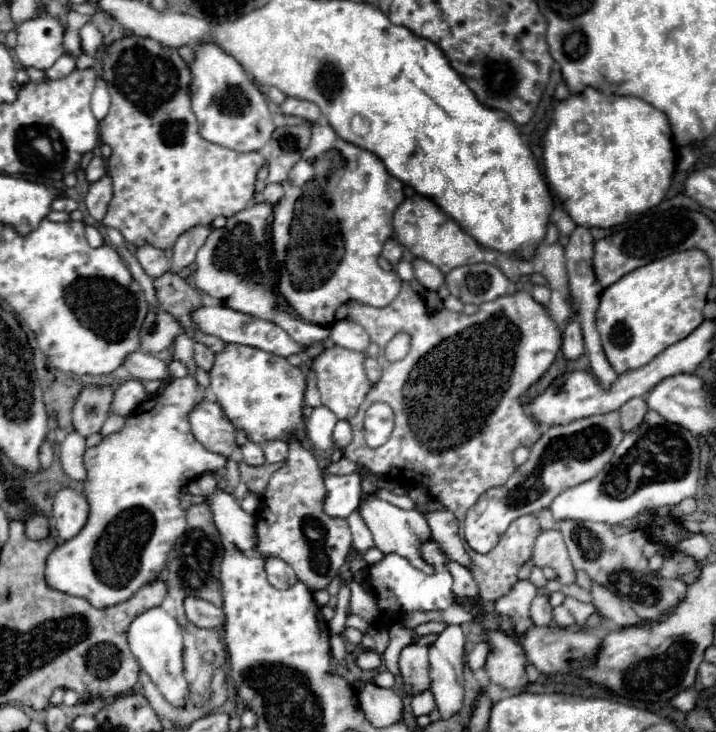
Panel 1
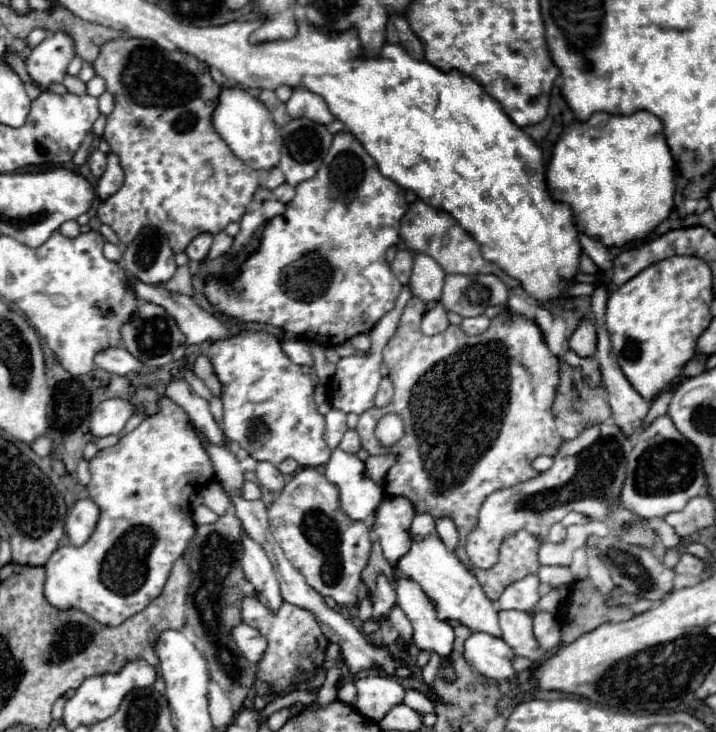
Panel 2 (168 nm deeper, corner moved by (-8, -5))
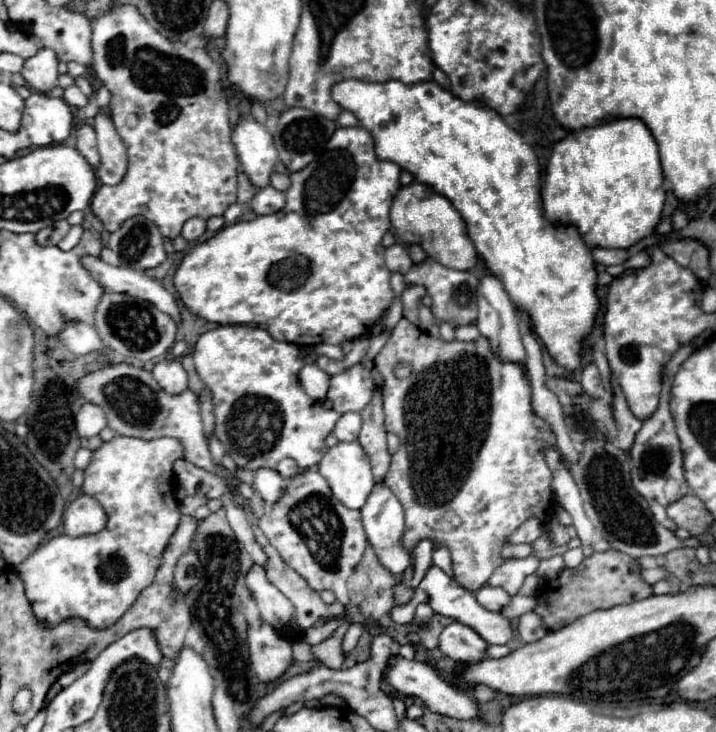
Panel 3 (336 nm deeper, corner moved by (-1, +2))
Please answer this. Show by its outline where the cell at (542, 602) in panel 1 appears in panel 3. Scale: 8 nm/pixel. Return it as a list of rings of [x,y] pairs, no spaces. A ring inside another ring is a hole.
[[[527,612],[519,618],[519,626],[517,626],[517,636],[521,642],[531,644],[541,640],[549,630],[543,626],[543,620],[535,614],[535,612]]]

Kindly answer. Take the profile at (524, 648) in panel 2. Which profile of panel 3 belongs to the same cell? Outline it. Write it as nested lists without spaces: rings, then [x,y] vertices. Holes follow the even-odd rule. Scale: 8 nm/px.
[[[483,586],[481,590],[477,590],[475,598],[483,608],[487,608],[491,612],[501,612],[511,602],[509,594],[503,594],[503,590],[495,590],[491,586]]]

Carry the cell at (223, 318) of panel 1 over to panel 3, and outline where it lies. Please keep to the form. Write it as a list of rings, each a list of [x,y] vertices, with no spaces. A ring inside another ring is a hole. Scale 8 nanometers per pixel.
[[[83,258],[83,264],[107,292],[123,292],[133,298],[151,302],[159,310],[169,314],[177,324],[181,324],[181,308],[175,296],[171,296],[171,292],[167,292],[161,282],[131,268],[109,266],[101,258]]]

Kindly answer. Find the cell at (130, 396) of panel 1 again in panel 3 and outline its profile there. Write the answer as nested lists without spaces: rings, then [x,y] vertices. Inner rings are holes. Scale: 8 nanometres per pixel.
[[[85,402],[79,410],[79,414],[75,416],[75,428],[85,438],[99,434],[105,426],[107,426],[107,416],[105,416],[103,408],[93,402]]]

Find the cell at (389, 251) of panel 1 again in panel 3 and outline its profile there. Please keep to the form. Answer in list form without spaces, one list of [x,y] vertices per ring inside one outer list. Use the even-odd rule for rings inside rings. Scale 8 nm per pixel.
[[[393,244],[393,246],[389,246],[387,250],[385,250],[385,264],[387,264],[387,268],[391,270],[391,272],[401,272],[401,274],[405,274],[411,266],[413,266],[413,262],[411,262],[411,258],[409,258],[409,252],[407,252],[407,246],[403,246],[403,244]]]

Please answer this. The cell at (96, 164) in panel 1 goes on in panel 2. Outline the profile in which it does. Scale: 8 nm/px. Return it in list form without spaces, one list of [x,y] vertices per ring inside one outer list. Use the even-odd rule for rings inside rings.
[[[94,149],[90,155],[88,155],[88,165],[90,165],[90,171],[94,177],[100,177],[106,169],[106,153],[102,153],[100,149]]]

